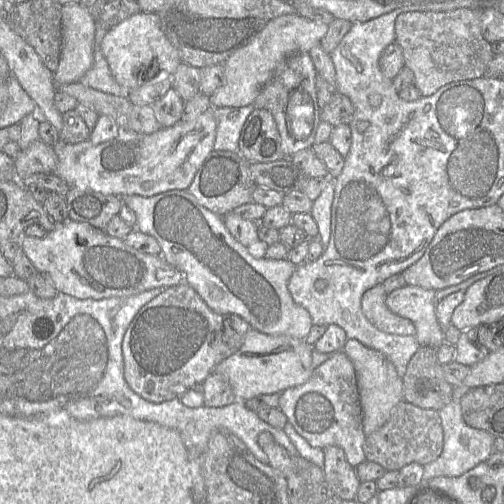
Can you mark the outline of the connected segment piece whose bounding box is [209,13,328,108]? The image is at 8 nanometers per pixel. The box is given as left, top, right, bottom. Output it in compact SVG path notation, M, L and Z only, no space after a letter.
M297 13L281 15L270 20L245 46L237 49L224 63L222 84L209 97L212 108L242 107L253 104L261 88L290 55L309 52L320 44L328 25L305 18Z

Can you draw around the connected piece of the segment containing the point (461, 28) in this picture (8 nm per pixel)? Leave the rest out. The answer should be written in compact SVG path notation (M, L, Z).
M458 8L452 11L411 11L395 20L395 42L402 48L405 66L414 73L414 85L423 97L460 80L483 77L485 68L495 56L481 33L484 9Z

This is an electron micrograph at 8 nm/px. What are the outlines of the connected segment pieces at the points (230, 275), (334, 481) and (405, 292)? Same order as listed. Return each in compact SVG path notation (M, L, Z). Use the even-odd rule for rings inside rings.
M171 190L156 194L151 197L128 195L120 198L122 199L123 204L131 208L136 215L136 225L134 229L137 229L142 233L151 235L157 240L162 249L162 257L165 259L165 261L171 266L177 268L180 272L182 272L182 274L184 275L184 282L188 283L197 292L197 294L203 299L203 301L213 312L217 314L236 314L244 319L251 326L251 328L254 328L255 330L267 335L287 335L292 338L301 340L307 337L311 327L313 326L311 316L305 308L295 303L287 287L288 281L296 269L296 265L294 265L292 262L287 259L273 260L266 259L264 257L256 259L251 256L248 252L247 247L238 242L227 230L226 226L223 223L222 217L201 206L197 202L197 200L190 193L188 193L187 190Z
M327 446L324 452L324 477L332 491L346 501L356 500L360 481L346 460L345 453L338 446Z
M406 285L387 294L386 305L413 323L420 346L437 349L444 343L444 329L435 314L435 290Z

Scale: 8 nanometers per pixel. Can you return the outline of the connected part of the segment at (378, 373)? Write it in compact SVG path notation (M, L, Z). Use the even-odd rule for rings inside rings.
M347 339L342 351L354 366L362 409L362 426L367 436L383 426L389 419L392 409L403 400L403 379L383 354L355 339Z

